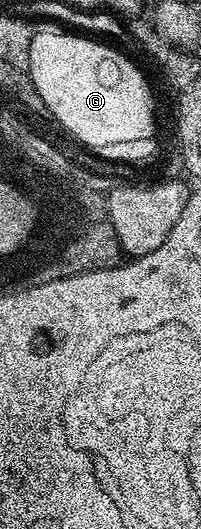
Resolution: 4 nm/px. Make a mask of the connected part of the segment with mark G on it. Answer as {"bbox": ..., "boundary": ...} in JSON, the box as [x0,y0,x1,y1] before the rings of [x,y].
{"bbox":[29,29,151,148],"boundary":[[[39,29],[39,39],[33,39],[33,45],[29,49],[29,59],[33,64],[33,81],[39,86],[40,92],[47,99],[48,104],[63,118],[66,127],[71,127],[73,140],[77,135],[83,135],[83,139],[87,139],[84,148],[88,148],[91,143],[115,143],[119,139],[139,139],[139,135],[147,135],[147,131],[151,131],[151,99],[147,99],[147,87],[143,87],[143,79],[139,79],[139,75],[135,75],[135,67],[131,67],[131,63],[123,63],[122,50],[114,51],[107,43],[98,43],[95,39],[86,39],[83,35],[68,35],[66,30],[59,33],[45,33]]]}

